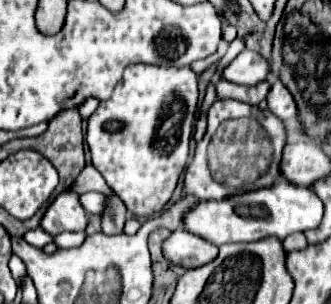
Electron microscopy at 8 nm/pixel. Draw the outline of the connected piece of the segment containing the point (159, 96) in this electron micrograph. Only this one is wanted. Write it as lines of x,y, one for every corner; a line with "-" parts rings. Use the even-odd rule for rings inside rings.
136,64
124,70
112,98
100,102
98,110
88,118
86,142
92,164
136,216
158,214
170,200
186,166
196,106
198,76
192,68
-
146,108
150,108
150,120
-
104,120
128,120
128,124
120,132
108,134
102,130

